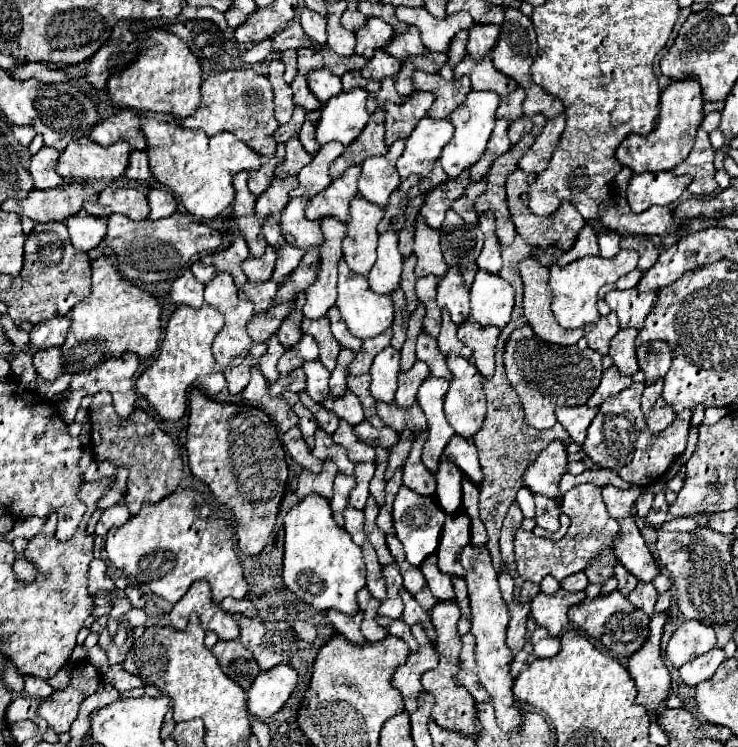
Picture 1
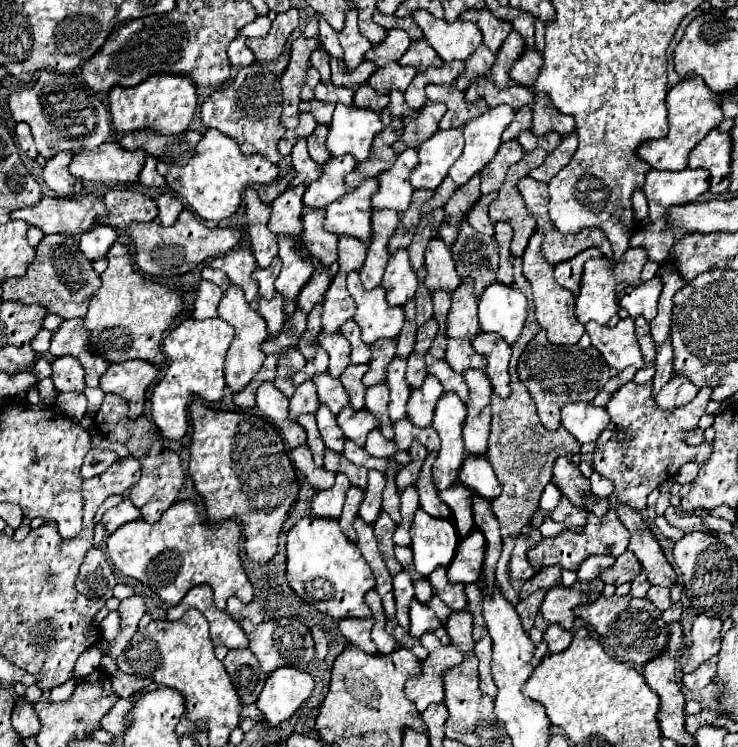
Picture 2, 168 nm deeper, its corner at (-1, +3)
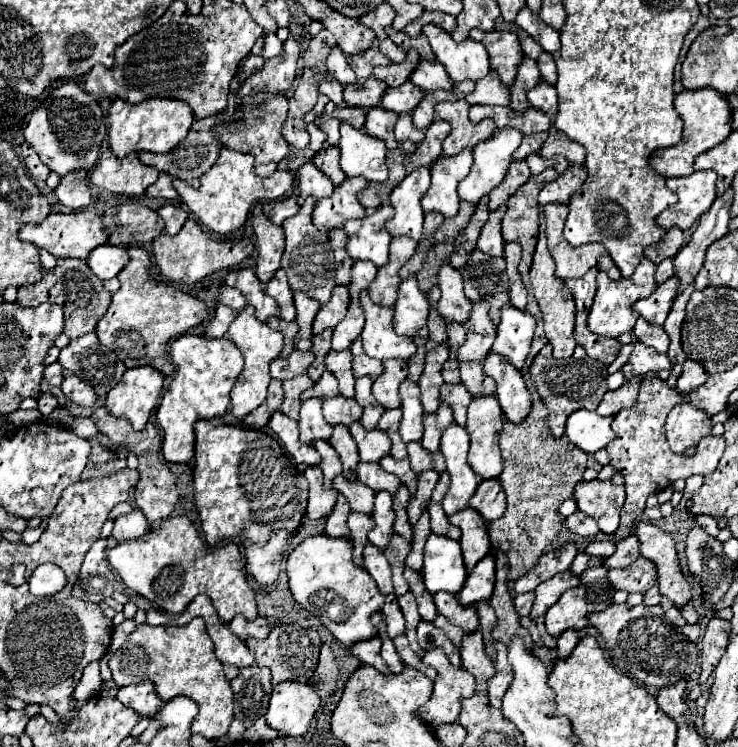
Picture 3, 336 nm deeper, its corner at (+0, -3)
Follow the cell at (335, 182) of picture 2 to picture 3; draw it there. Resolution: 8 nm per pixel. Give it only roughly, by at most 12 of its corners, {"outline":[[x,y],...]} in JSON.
{"outline":[[346,177],[330,197],[318,199],[314,227],[342,227],[366,209],[356,191],[368,187],[362,177]]}

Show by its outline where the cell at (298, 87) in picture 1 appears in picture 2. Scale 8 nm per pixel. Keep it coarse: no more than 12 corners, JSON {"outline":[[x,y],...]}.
{"outline":[[303,101],[299,109],[311,113],[317,123],[329,125],[335,105]]}

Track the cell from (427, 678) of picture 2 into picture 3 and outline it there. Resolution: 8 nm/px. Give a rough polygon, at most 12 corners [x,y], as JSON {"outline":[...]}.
{"outline":[[428,649],[432,697],[416,709],[430,727],[456,721],[460,697],[474,695],[474,677],[442,649]]}

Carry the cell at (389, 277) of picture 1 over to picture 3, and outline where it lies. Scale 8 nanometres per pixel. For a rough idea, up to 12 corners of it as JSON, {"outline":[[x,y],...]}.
{"outline":[[408,277],[398,285],[394,331],[412,337],[430,305]]}

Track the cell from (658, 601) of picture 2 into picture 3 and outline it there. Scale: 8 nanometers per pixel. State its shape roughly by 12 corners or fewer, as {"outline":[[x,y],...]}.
{"outline":[[662,597],[660,607],[664,609],[666,619],[678,627],[686,625],[680,611]]}

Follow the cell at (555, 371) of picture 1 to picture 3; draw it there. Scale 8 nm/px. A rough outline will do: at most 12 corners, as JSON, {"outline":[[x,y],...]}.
{"outline":[[540,351],[530,377],[558,439],[570,413],[596,409],[608,367]]}

